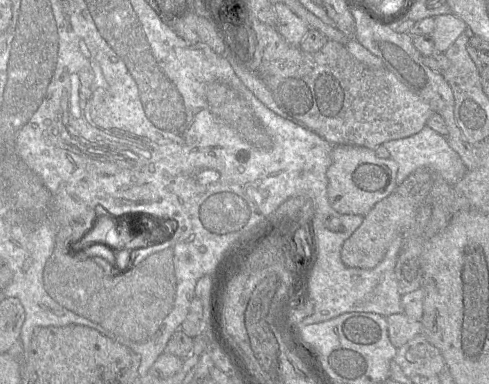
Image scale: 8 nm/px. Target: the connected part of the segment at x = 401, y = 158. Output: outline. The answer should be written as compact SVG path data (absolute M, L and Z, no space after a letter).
M428 125L421 131L402 139L389 140L382 144L390 153L392 159L398 163L397 183L400 185L416 169L429 168L435 175L442 177L450 185L458 183L466 174L460 156L450 147L447 138Z

